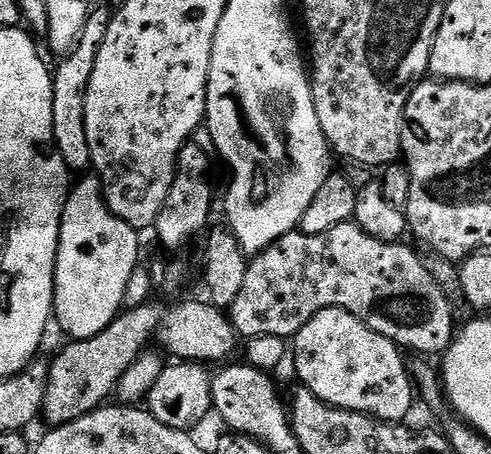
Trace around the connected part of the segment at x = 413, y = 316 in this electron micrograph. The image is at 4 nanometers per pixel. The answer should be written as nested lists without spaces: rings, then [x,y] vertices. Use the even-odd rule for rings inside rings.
[[[356,222],[335,226],[335,230],[327,230],[327,234],[309,236],[300,230],[291,231],[252,257],[247,266],[247,278],[243,278],[243,290],[239,290],[239,298],[235,298],[233,303],[231,319],[233,329],[241,338],[293,338],[311,318],[315,318],[315,314],[325,308],[347,310],[366,321],[376,332],[384,334],[388,340],[394,340],[402,349],[410,348],[413,352],[444,353],[455,335],[452,306],[424,266],[422,257],[416,256],[405,242],[371,238],[371,234],[364,232]]]

